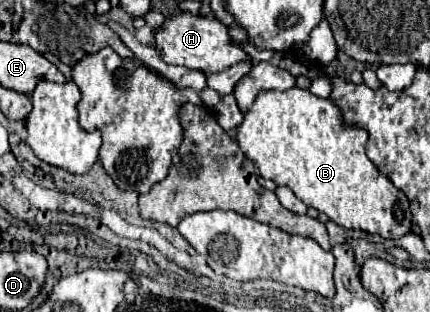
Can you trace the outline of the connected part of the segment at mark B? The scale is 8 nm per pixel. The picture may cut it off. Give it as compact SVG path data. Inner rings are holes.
M300 87L288 91L260 91L252 109L244 113L242 123L234 125L230 135L242 153L254 161L264 179L290 187L300 201L328 215L336 225L376 233L382 239L398 239L412 231L406 195L396 189L364 153L368 131L348 125L342 117L342 109L334 101L316 97Z

